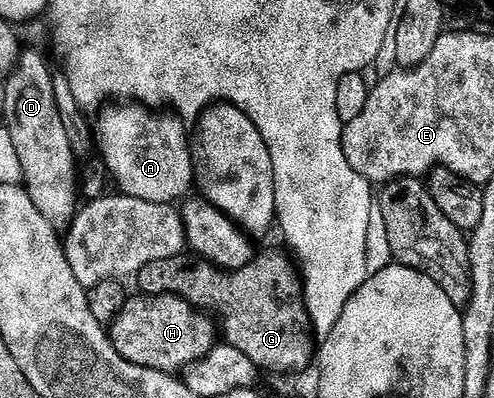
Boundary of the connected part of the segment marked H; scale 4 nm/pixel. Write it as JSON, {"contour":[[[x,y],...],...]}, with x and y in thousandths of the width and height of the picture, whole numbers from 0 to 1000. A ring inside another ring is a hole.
{"contour":[[[342,739],[273,746],[257,751],[243,789],[223,817],[227,869],[263,915],[354,942],[364,935],[356,930],[379,932],[437,877],[441,819],[419,786]]]}

